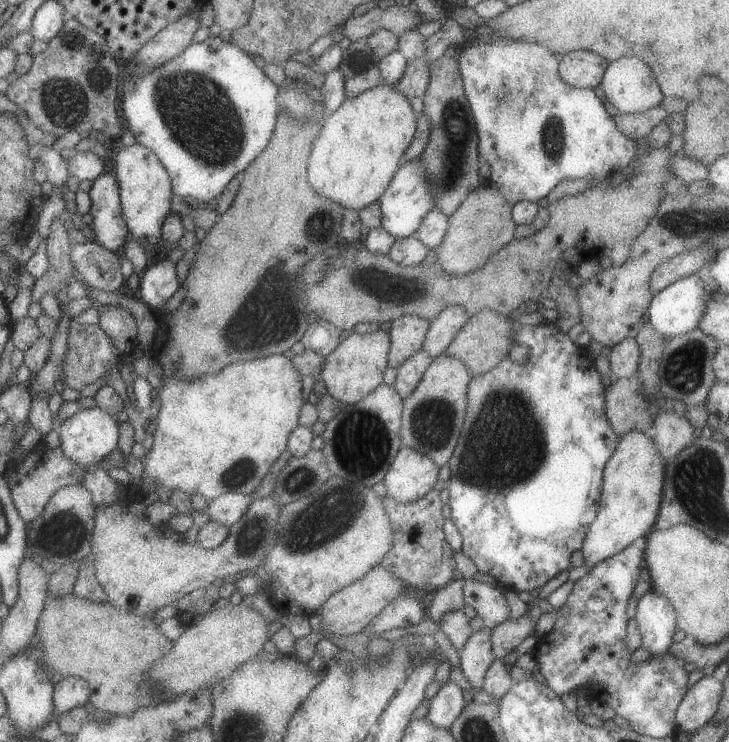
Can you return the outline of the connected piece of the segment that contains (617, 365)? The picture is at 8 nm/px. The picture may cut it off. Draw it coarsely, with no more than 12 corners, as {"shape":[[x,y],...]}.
{"shape":[[625,338],[611,347],[613,378],[636,375],[640,345]]}

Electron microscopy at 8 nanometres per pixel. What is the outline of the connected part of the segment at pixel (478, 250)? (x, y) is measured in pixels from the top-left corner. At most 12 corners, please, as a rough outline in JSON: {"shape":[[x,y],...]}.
{"shape":[[489,181],[449,217],[436,261],[460,277],[513,239],[510,205]]}

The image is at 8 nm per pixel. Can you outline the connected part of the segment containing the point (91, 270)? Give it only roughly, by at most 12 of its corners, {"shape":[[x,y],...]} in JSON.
{"shape":[[94,240],[72,258],[87,286],[115,293],[126,284],[124,256]]}

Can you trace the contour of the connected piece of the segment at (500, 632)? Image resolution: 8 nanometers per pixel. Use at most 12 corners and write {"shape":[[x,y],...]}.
{"shape":[[530,614],[492,626],[495,658],[536,634]]}

